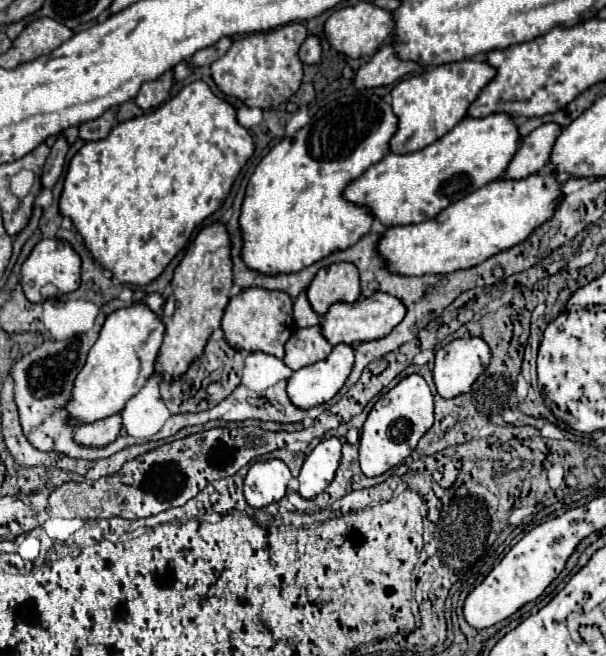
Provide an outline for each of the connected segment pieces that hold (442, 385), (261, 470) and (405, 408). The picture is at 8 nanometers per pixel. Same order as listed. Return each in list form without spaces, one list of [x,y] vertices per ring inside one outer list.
[[[480,337],[454,339],[436,351],[434,385],[440,397],[452,399],[472,387],[490,363],[490,347]]]
[[[280,459],[254,461],[244,477],[244,497],[250,507],[260,509],[270,503],[278,503],[292,479],[290,469]]]
[[[420,375],[404,377],[396,387],[384,393],[368,413],[362,433],[360,433],[360,469],[366,477],[376,477],[398,465],[406,459],[418,439],[432,427],[434,423],[434,403],[428,383]]]

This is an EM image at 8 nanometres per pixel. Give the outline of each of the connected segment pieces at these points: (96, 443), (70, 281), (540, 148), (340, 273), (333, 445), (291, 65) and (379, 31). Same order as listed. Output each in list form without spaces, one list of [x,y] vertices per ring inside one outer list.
[[[110,415],[104,419],[98,419],[94,423],[84,423],[74,427],[74,435],[78,443],[88,443],[90,447],[104,447],[112,443],[122,429],[122,415]]]
[[[42,239],[30,253],[30,257],[22,265],[22,287],[24,295],[32,303],[42,303],[46,297],[40,293],[40,289],[52,283],[56,285],[58,293],[72,293],[80,285],[80,257],[72,251],[72,247],[66,241],[60,239]]]
[[[544,123],[538,129],[534,129],[528,137],[522,139],[520,149],[516,151],[504,177],[524,179],[528,175],[538,173],[550,161],[550,153],[558,135],[560,135],[558,123]]]
[[[332,263],[322,267],[306,289],[308,301],[318,315],[324,315],[336,301],[352,303],[360,297],[360,277],[354,263]]]
[[[336,437],[322,439],[304,459],[304,465],[298,475],[300,481],[298,493],[304,495],[306,499],[312,499],[318,493],[322,493],[334,479],[338,463],[340,463],[340,439]]]
[[[288,23],[274,31],[234,39],[228,53],[212,63],[212,79],[224,95],[236,97],[248,107],[278,107],[286,103],[300,87],[304,65],[298,59],[298,49],[306,35],[308,33],[302,23]]]
[[[356,3],[350,7],[336,9],[324,23],[324,33],[326,33],[328,43],[336,51],[356,59],[362,55],[374,55],[374,51],[390,37],[392,27],[394,27],[394,19],[390,11],[384,11],[372,3]]]

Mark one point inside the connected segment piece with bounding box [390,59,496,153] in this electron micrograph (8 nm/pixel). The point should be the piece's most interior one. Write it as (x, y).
(428, 106)

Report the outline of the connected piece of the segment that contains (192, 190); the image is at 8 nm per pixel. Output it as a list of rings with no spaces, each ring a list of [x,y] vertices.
[[[194,81],[154,111],[118,123],[106,139],[88,141],[68,165],[58,203],[60,215],[74,223],[100,267],[108,269],[120,283],[144,287],[186,247],[192,231],[222,205],[252,153],[254,141],[236,123],[236,109],[216,97],[204,81]]]

